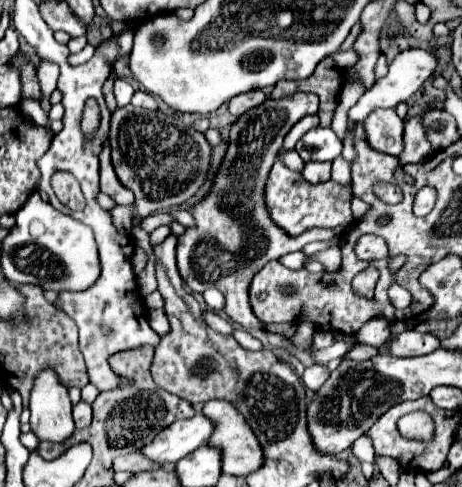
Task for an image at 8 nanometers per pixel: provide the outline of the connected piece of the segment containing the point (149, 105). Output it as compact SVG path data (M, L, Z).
M138 90L138 92L134 94L132 104L134 104L134 106L140 106L140 108L146 108L146 110L156 110L156 100L154 100L150 94L142 92L142 90Z

